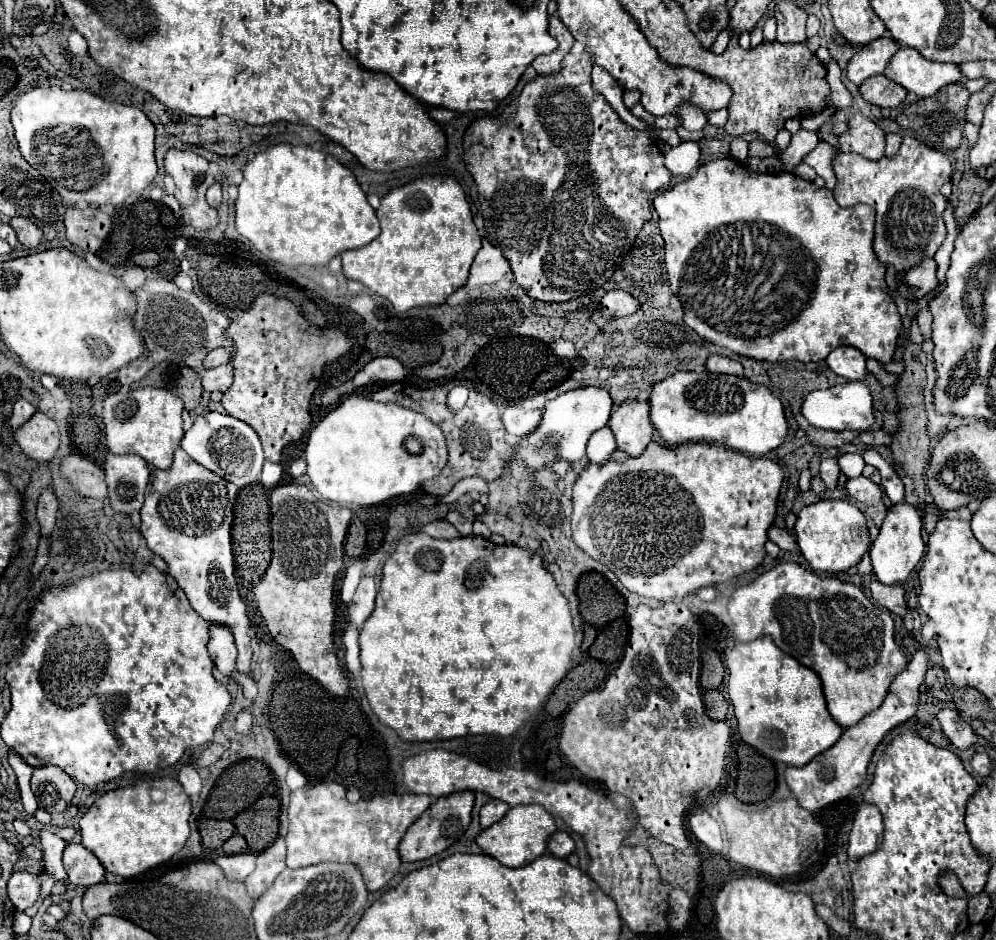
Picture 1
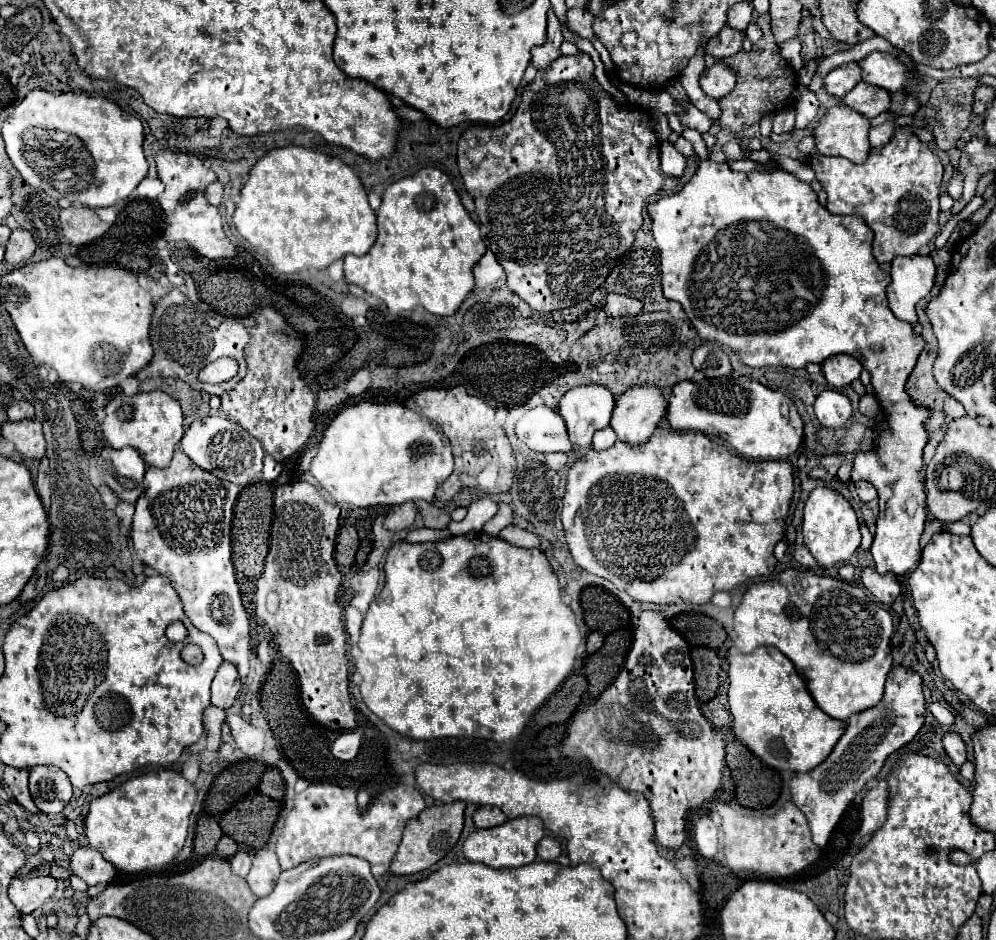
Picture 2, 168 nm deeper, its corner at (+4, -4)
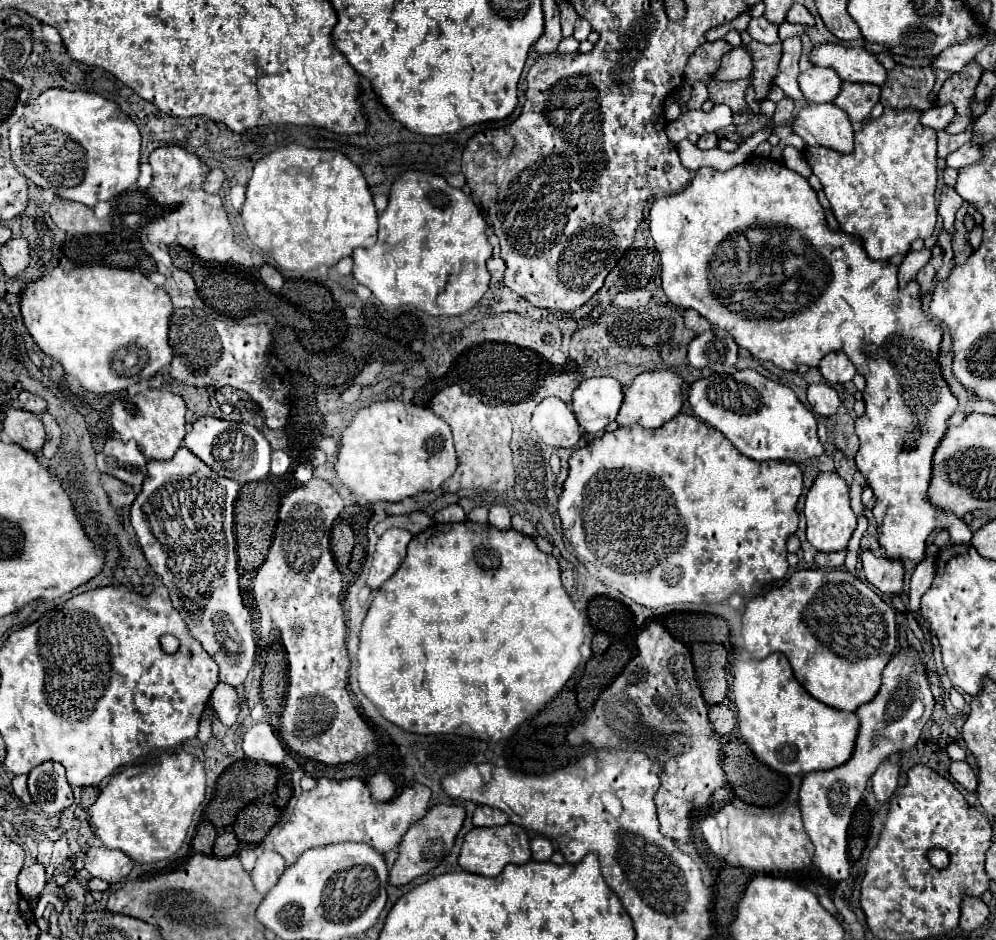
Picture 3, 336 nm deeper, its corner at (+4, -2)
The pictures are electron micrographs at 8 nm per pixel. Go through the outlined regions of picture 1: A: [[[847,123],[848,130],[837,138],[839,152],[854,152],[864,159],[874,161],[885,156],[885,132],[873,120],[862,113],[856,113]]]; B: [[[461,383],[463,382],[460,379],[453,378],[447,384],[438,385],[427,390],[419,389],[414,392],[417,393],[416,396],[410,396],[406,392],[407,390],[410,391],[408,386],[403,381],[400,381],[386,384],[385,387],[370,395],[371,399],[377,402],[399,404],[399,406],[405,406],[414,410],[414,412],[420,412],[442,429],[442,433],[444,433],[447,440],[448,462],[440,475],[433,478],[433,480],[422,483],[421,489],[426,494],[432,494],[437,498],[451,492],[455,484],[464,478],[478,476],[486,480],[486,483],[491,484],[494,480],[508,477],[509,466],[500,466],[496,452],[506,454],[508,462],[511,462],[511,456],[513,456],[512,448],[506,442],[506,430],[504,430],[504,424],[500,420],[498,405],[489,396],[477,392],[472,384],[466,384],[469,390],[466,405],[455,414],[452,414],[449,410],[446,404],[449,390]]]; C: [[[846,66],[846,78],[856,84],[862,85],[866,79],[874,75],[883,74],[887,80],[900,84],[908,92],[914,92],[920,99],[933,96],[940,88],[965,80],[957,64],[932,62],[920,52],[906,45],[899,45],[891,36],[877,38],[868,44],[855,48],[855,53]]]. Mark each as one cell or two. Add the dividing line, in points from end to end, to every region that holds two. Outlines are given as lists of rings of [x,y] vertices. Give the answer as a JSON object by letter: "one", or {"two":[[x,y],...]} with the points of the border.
{"A":"one","B":"one","C":{"two":[[900,46],[883,69],[883,73]]}}

